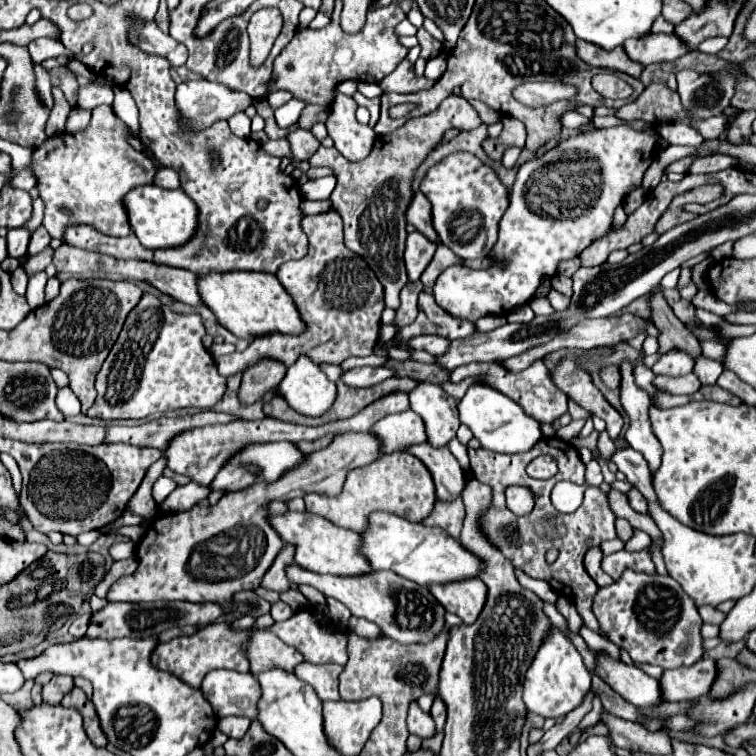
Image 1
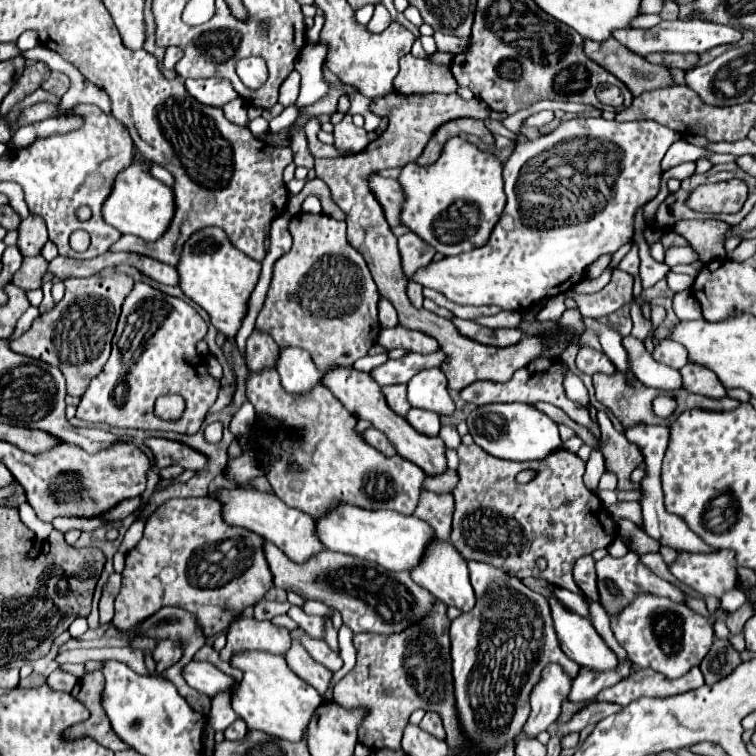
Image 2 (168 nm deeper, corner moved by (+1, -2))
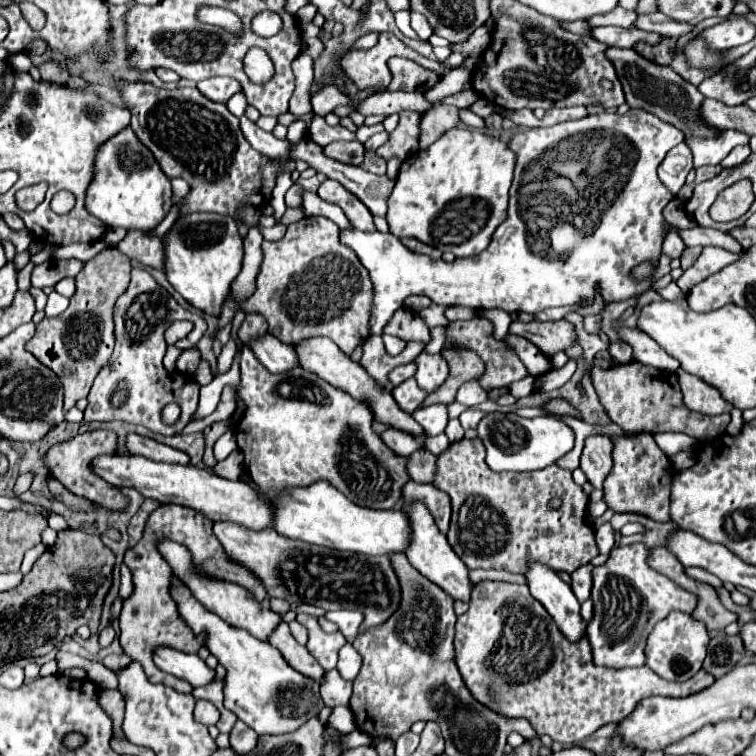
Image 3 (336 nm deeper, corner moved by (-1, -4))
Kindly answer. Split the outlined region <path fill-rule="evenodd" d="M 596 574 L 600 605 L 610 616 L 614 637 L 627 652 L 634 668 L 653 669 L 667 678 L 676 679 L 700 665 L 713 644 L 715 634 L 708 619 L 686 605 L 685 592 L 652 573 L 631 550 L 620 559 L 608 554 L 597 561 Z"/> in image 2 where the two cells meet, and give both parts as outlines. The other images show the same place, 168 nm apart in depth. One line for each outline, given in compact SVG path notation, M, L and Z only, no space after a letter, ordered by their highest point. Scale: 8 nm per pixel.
M631 550L620 559L612 558L608 554L597 561L596 574L600 605L603 606L609 616L619 615L625 607L628 607L635 600L635 596L640 594L658 595L659 597L670 598L671 602L686 603L685 592L652 573L643 562L640 562L639 556Z
M658 595L635 596L619 615L610 616L615 639L625 649L634 668L648 668L667 678L682 677L700 665L715 638L712 624L706 617L692 611L686 603L671 602Z

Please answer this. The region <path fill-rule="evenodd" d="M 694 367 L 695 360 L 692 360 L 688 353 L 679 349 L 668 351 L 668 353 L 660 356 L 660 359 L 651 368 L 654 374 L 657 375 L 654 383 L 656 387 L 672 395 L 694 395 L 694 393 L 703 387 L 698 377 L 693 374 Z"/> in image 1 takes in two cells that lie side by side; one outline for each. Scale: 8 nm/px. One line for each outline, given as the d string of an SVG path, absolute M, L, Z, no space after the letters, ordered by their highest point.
M673 349L660 356L651 368L655 375L664 377L683 377L693 373L695 360L688 353Z
M690 373L683 377L657 376L654 379L656 387L672 395L694 395L703 387L695 374Z

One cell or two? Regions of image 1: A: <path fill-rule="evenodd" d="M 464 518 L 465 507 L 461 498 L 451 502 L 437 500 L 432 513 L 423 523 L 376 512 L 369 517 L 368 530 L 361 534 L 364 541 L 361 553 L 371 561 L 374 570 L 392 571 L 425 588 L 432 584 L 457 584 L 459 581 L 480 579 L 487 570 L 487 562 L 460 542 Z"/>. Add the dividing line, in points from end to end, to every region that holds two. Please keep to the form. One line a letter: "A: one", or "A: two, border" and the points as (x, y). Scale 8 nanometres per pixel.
A: two, border (422, 524), (443, 528), (451, 536), (458, 539)

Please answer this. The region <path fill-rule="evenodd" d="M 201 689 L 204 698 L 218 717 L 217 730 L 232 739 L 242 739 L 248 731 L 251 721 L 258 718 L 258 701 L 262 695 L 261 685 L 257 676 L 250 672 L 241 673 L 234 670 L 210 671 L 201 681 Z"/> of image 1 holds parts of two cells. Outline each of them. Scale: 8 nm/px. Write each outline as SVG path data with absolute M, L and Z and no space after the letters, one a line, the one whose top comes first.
M218 669L210 671L200 686L218 718L243 716L257 720L262 689L252 673Z
M243 716L219 717L217 730L232 739L242 739L251 725L251 720Z

